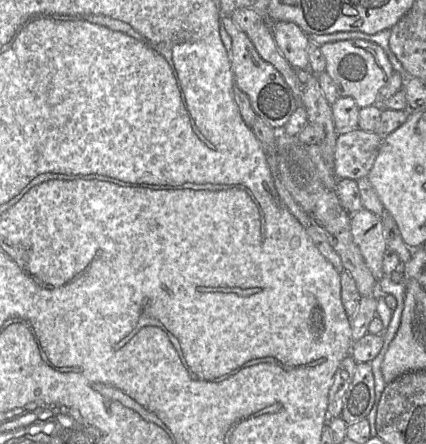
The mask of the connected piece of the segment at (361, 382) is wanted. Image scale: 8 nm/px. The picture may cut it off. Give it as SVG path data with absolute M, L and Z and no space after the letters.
M357 363L353 380L344 396L343 420L354 424L366 419L375 401L375 381L371 363Z

